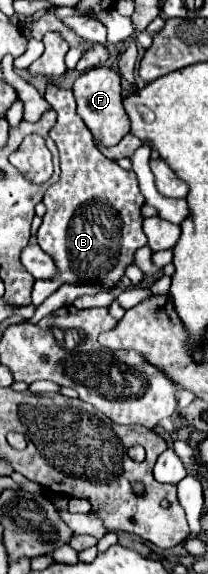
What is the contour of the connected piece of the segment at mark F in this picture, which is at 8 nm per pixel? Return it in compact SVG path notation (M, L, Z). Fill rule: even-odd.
M93 67L73 83L73 95L77 101L77 113L89 127L95 141L103 147L111 147L119 143L123 135L129 133L127 129L127 115L123 113L123 97L121 97L121 77L107 67Z

